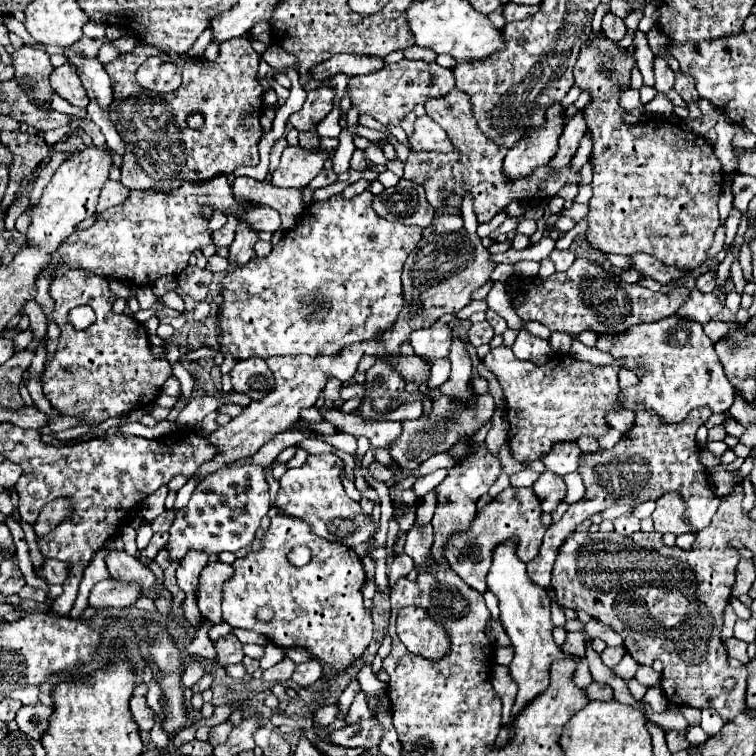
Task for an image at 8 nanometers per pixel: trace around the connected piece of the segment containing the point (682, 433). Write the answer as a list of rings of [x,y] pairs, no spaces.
[[[696,408],[686,420],[682,420],[682,424],[662,424],[662,420],[658,420],[658,416],[654,416],[652,412],[636,412],[632,430],[626,430],[614,448],[600,448],[594,454],[582,454],[578,472],[582,474],[586,494],[576,504],[570,504],[558,524],[546,530],[538,556],[526,566],[532,584],[550,588],[552,564],[562,542],[574,532],[576,524],[584,522],[592,514],[606,510],[616,498],[638,496],[640,500],[658,500],[666,492],[678,490],[688,504],[690,522],[694,524],[694,528],[706,528],[720,506],[720,498],[710,490],[706,468],[698,462],[700,446],[696,444],[696,430],[708,420],[710,414],[712,412],[708,408]]]

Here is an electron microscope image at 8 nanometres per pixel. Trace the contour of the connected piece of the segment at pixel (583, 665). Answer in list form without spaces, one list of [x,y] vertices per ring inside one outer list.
[[[585,658],[580,659],[579,666],[574,674],[573,680],[579,688],[585,688],[593,682],[588,663]]]

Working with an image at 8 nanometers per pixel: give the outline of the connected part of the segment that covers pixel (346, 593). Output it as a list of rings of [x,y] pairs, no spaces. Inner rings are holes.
[[[288,516],[272,518],[264,548],[260,552],[250,552],[232,566],[236,572],[224,588],[224,622],[232,628],[256,630],[276,646],[308,650],[310,656],[322,664],[324,682],[346,672],[372,641],[372,616],[364,608],[360,592],[366,582],[360,558],[350,548],[342,548],[342,544],[330,544],[314,536],[306,522]],[[300,544],[312,550],[312,560],[296,568],[288,562],[286,554]],[[260,606],[274,608],[274,618],[270,622],[262,624],[256,620],[256,610]]]

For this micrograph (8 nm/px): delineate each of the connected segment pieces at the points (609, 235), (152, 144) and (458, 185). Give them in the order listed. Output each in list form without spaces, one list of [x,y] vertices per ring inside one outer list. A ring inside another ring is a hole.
[[[598,38],[590,46],[584,44],[580,58],[574,66],[574,80],[582,90],[588,90],[594,100],[584,108],[584,116],[588,122],[588,132],[594,140],[594,152],[590,156],[594,164],[594,180],[592,190],[594,196],[590,200],[588,212],[588,232],[586,240],[602,252],[610,254],[638,254],[646,252],[666,266],[678,268],[694,268],[698,270],[706,262],[706,250],[712,246],[714,232],[718,228],[718,196],[722,190],[722,164],[716,158],[712,144],[702,136],[688,134],[674,124],[658,124],[656,120],[648,120],[644,124],[626,126],[622,116],[626,114],[618,106],[618,96],[626,90],[630,82],[630,70],[634,60],[628,56],[624,48],[608,38]]]
[[[246,36],[222,42],[220,60],[216,62],[190,58],[192,70],[184,70],[180,88],[150,100],[138,100],[144,90],[136,82],[136,68],[130,68],[130,56],[120,54],[104,66],[114,92],[110,120],[124,142],[120,182],[126,188],[170,194],[184,182],[200,184],[220,174],[230,174],[238,166],[256,166],[260,162],[258,142],[264,134],[260,126],[264,88],[256,80],[260,56]],[[194,112],[204,116],[204,124],[198,130],[186,124]]]
[[[458,88],[450,90],[446,96],[428,100],[424,104],[426,114],[444,128],[448,134],[450,142],[454,144],[452,154],[438,154],[438,152],[410,152],[404,168],[404,178],[412,180],[426,190],[426,198],[434,210],[446,206],[446,198],[458,194],[466,196],[472,194],[474,200],[474,212],[480,224],[490,222],[496,214],[500,214],[510,202],[518,200],[524,204],[538,204],[544,200],[550,200],[558,194],[558,190],[566,184],[578,184],[580,182],[580,172],[572,168],[572,164],[564,166],[562,170],[552,170],[548,166],[538,166],[530,176],[510,180],[502,172],[502,162],[506,156],[506,146],[498,146],[490,138],[482,134],[482,130],[476,124],[476,118],[472,114],[472,104],[470,96]]]

